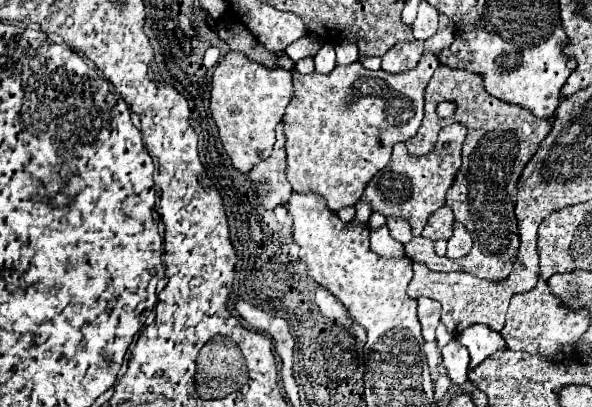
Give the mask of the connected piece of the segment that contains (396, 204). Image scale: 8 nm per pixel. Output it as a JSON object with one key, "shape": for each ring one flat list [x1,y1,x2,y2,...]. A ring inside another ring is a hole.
{"shape":[[448,125,440,131,434,149,422,157,410,155,404,143,396,143,390,163,368,183,364,197,360,201,370,203,374,211,380,211,384,217,388,217,386,227,390,229,390,235,396,241,406,245,412,239,412,235,418,237,430,215,444,205,444,195,452,185,456,171,460,169,460,151,464,137,466,137,464,125],[410,227,412,227,412,235,410,235]]}

